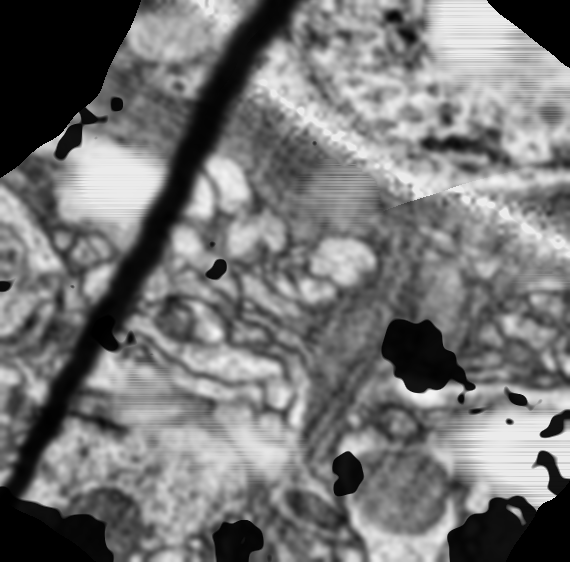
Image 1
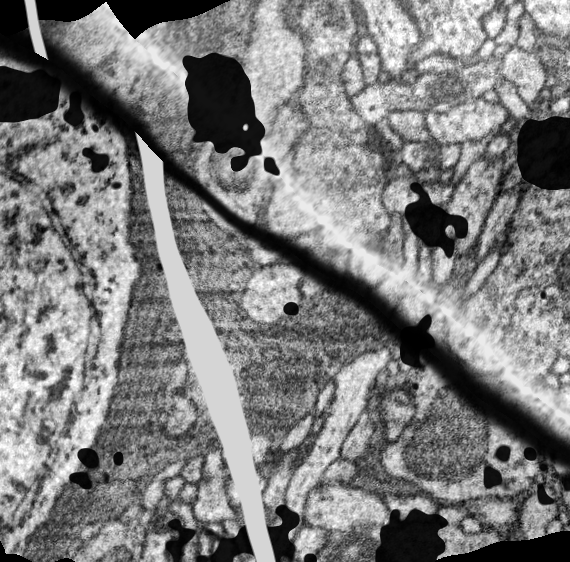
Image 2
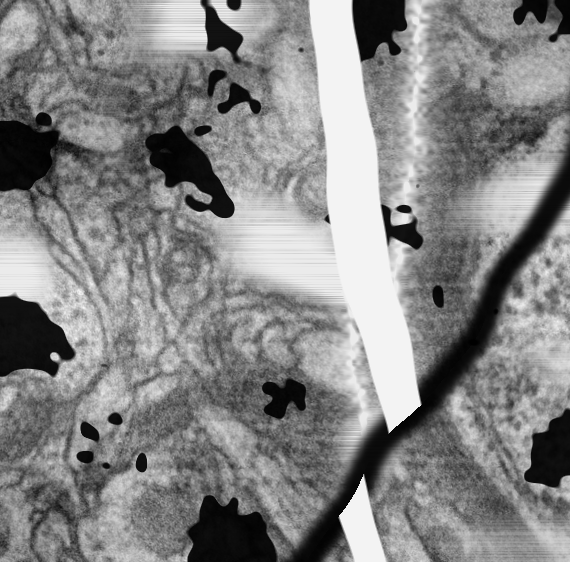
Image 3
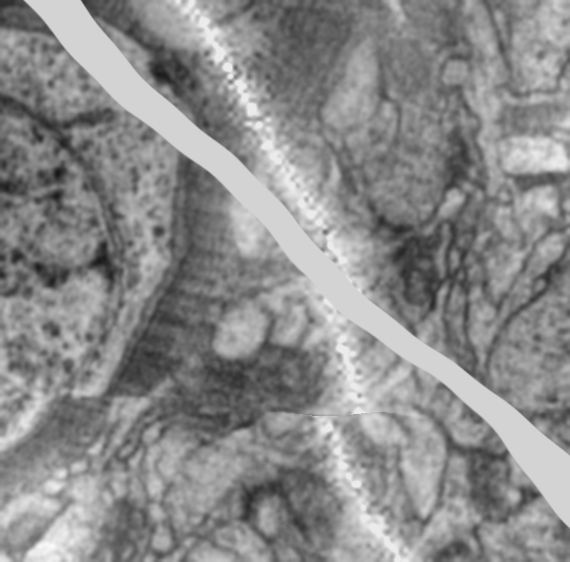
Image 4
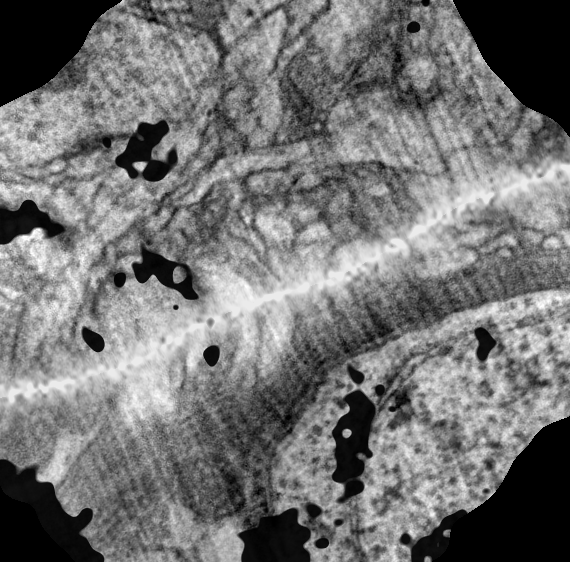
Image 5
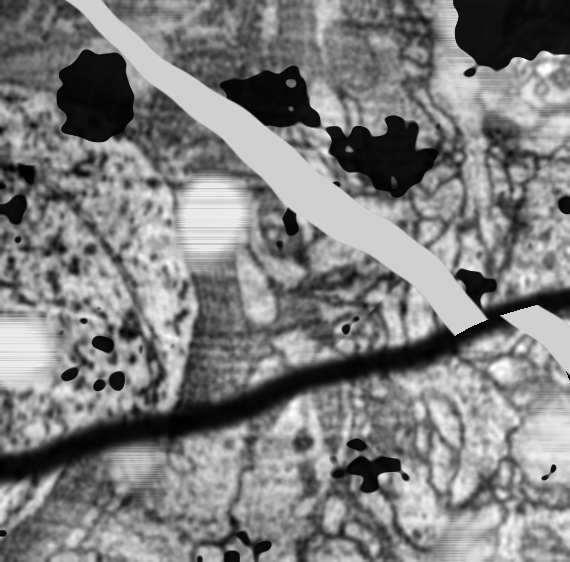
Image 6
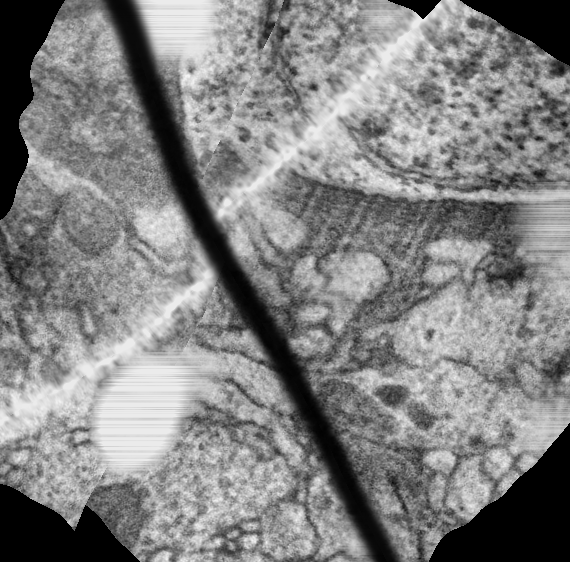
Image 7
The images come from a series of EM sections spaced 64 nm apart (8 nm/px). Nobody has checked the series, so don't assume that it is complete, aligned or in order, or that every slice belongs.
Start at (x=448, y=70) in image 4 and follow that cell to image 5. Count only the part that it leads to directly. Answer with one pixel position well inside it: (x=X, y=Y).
(x=61, y=359)

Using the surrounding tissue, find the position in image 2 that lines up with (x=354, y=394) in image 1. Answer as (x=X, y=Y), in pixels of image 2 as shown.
(x=382, y=348)

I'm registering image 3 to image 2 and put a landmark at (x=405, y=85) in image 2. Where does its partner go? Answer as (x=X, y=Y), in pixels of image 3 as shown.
(x=164, y=93)

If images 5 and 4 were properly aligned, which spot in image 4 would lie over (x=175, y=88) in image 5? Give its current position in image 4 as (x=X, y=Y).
(x=522, y=369)

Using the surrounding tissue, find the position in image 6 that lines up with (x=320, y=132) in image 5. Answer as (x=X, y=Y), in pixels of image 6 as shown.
(x=337, y=391)

